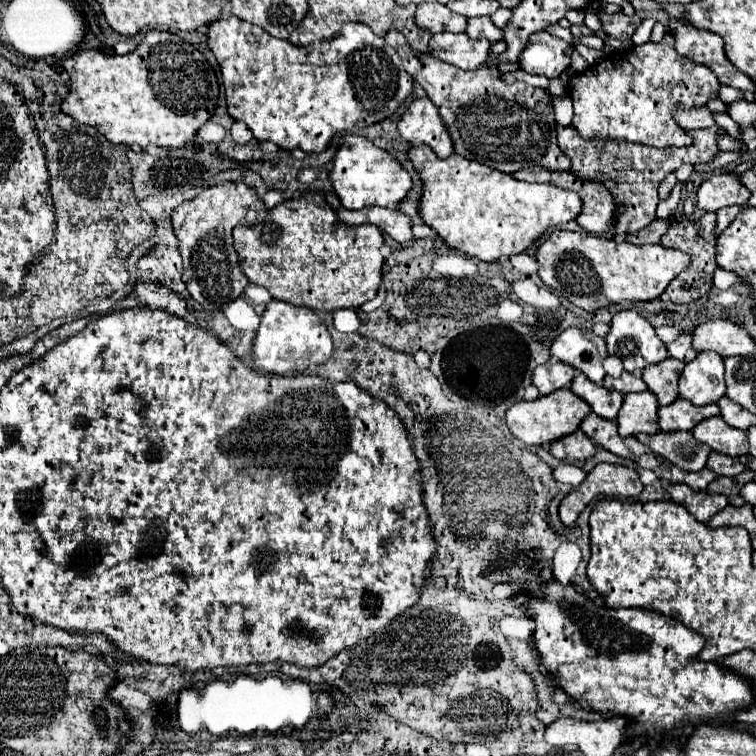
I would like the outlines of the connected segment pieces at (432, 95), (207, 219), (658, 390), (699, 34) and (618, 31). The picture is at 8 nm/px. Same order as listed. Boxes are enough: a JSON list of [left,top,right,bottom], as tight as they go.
[[385,31,571,173],[173,181,267,311],[643,357,685,405],[669,17,755,91],[599,11,641,39]]

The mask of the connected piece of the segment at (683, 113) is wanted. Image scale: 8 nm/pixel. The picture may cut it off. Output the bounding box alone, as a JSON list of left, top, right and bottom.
[673,105,713,129]

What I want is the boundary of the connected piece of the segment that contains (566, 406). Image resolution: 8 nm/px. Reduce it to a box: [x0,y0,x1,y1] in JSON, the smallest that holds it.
[507,389,591,445]

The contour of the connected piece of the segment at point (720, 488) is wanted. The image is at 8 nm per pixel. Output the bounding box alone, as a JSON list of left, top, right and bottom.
[707,477,745,507]

